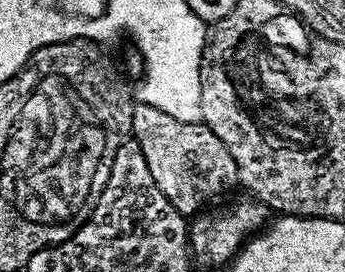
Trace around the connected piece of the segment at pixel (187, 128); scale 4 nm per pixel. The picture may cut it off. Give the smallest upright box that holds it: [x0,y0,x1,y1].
[130,102,238,216]

